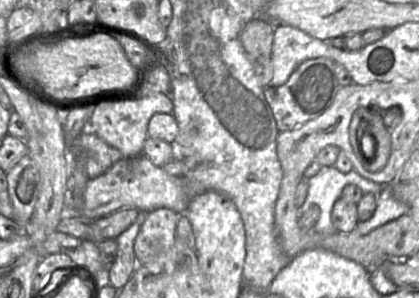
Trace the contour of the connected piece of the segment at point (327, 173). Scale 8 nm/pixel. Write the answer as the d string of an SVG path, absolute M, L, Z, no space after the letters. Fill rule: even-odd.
M322 166L320 171L309 178L309 187L301 212L305 213L311 206L320 208L320 216L314 229L323 234L333 234L337 231L332 223L332 211L335 202L342 197L343 189L348 184L360 187L364 194L379 194L384 185L364 178L354 169L343 173L335 166Z

